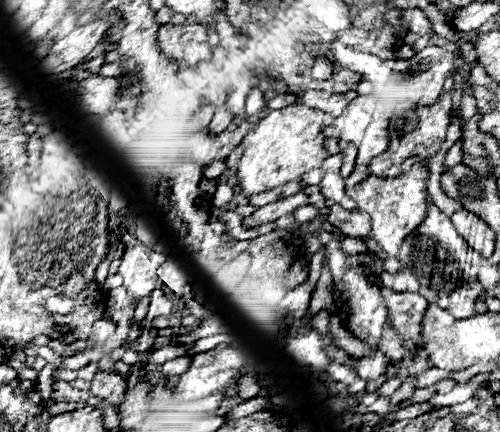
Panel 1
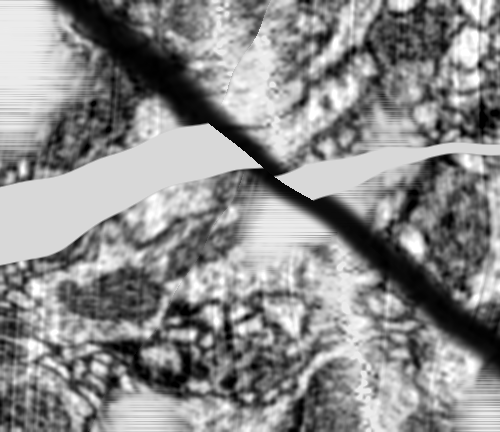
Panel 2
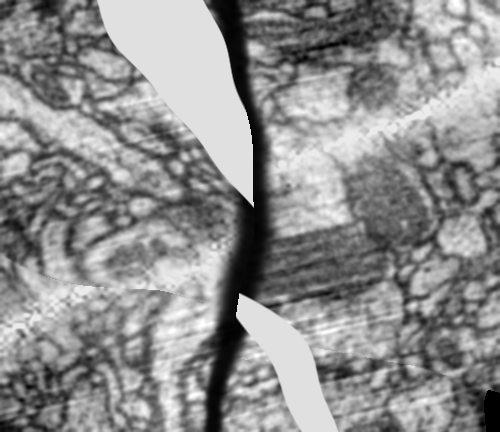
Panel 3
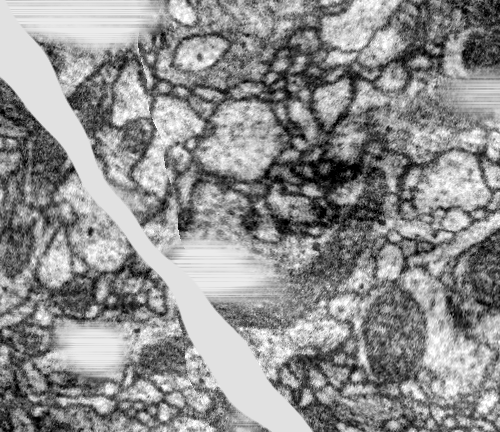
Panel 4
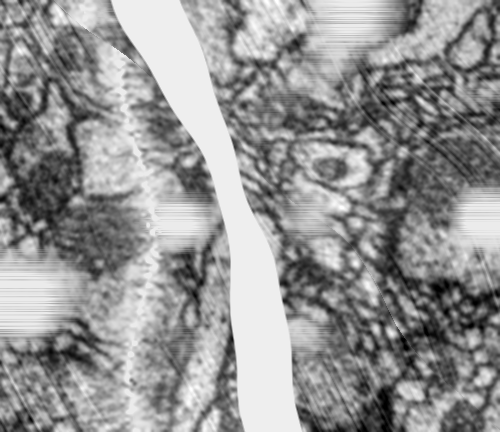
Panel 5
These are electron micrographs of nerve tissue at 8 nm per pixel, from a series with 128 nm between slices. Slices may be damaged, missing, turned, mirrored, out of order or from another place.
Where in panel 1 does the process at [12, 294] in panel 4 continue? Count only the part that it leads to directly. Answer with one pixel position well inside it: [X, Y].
[480, 197]

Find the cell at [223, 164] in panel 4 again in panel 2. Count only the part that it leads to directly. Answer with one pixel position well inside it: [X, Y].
[240, 97]

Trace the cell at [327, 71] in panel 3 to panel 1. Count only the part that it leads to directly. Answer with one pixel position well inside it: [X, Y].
[365, 121]

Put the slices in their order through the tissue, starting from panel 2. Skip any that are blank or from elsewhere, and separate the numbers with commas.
2, 3, 5, 1, 4

